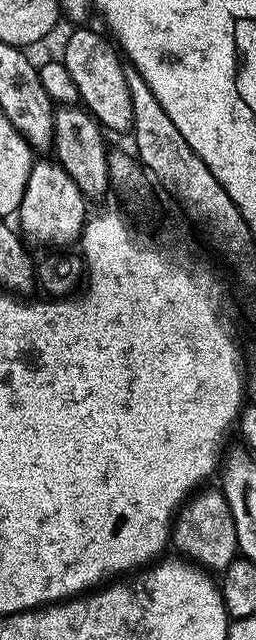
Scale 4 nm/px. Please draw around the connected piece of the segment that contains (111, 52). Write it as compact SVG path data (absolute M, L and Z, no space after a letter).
M80 25L73 30L76 32L64 43L62 62L66 69L70 69L74 85L78 85L80 103L99 121L100 126L109 132L127 132L132 125L132 109L130 89L127 88L124 72L125 64L113 40L107 34L99 35L98 32L91 31L92 29L88 25Z

